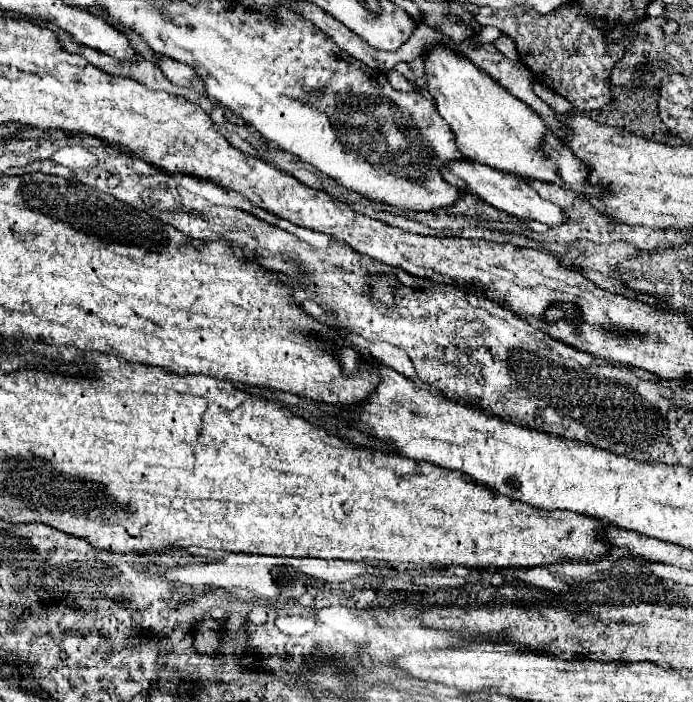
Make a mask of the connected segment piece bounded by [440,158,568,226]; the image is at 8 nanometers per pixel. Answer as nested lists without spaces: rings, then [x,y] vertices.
[[[468,158],[464,160],[454,160],[450,162],[446,168],[440,170],[442,176],[450,182],[450,184],[456,184],[462,192],[466,194],[474,194],[478,196],[480,200],[488,202],[490,206],[510,214],[510,216],[516,216],[516,218],[522,218],[522,220],[536,220],[540,224],[546,224],[546,226],[558,226],[558,224],[566,224],[568,222],[568,216],[562,212],[560,206],[552,204],[550,200],[544,200],[528,182],[524,180],[518,180],[516,176],[512,174],[506,174],[506,172],[496,172],[494,168],[490,166],[482,166],[478,162],[470,162]]]

